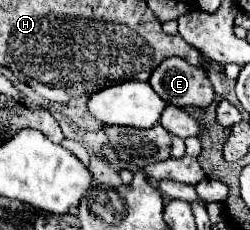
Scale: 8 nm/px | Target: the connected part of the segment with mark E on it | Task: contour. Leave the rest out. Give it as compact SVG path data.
M180 57L164 59L148 83L168 105L208 107L214 101L214 89L206 71Z

